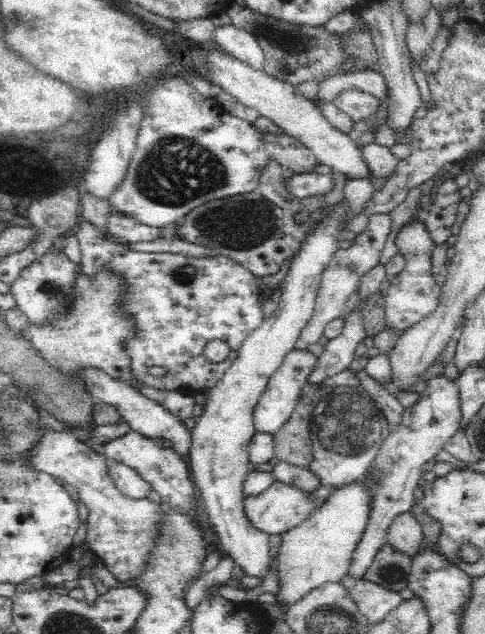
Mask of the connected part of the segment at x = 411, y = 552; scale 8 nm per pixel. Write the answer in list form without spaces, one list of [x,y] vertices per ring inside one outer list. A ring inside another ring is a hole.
[[[411,511],[403,512],[392,521],[385,539],[394,550],[414,558],[420,554],[424,542],[422,525]]]

